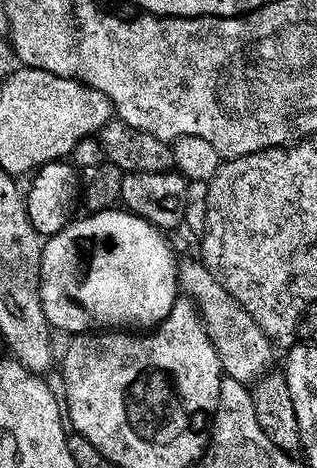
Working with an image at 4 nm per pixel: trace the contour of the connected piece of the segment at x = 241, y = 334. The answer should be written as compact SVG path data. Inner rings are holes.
M200 258L181 259L177 265L177 285L180 294L197 306L197 314L205 327L211 345L215 345L215 353L221 362L221 370L228 378L249 385L261 378L270 370L273 359L274 344L255 325L251 313L215 281L215 277L207 270Z

